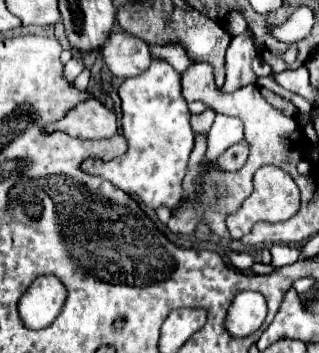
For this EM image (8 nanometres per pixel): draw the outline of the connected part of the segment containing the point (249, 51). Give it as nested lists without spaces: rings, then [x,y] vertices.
[[[246,30],[240,36],[234,36],[230,46],[228,46],[228,62],[226,62],[226,84],[222,90],[238,90],[240,86],[256,82],[256,74],[252,72],[252,60],[258,56],[254,42],[252,42],[252,32]]]

